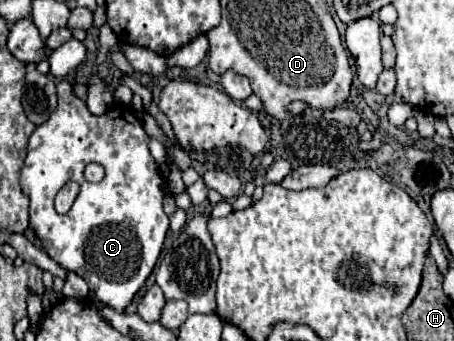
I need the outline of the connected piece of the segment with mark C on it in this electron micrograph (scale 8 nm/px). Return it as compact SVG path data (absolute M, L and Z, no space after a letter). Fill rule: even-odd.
M62 80L58 84L56 110L30 136L28 156L20 174L20 184L24 194L30 196L30 226L40 238L44 252L62 268L82 276L88 282L90 292L96 300L108 304L116 312L124 312L134 300L136 292L144 286L152 268L156 266L168 230L168 216L162 210L164 180L158 174L156 162L148 152L148 136L140 120L134 116L132 108L116 104L104 116L92 116L86 108L86 102L78 100L72 94L70 82ZM90 162L96 162L106 170L104 180L98 184L92 184L84 178L84 168ZM68 180L80 184L80 194L68 214L60 216L54 210L54 198Z

